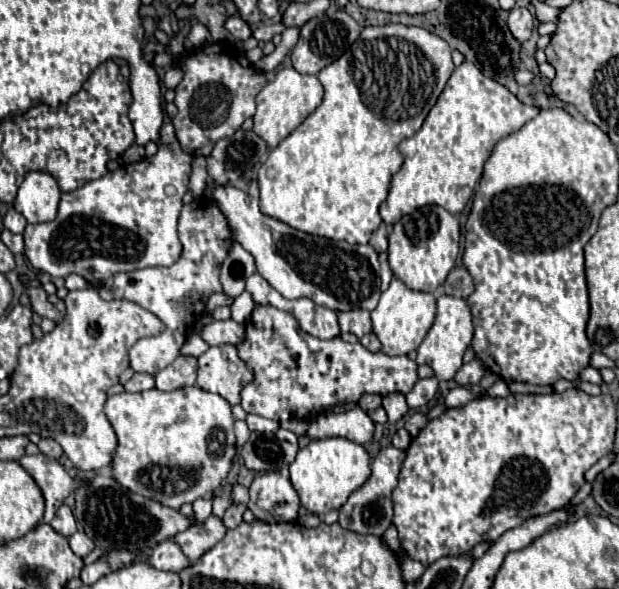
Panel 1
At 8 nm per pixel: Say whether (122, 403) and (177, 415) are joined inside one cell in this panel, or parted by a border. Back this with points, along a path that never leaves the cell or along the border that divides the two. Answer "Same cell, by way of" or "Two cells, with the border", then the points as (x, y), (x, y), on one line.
Same cell, by way of (146, 408)

